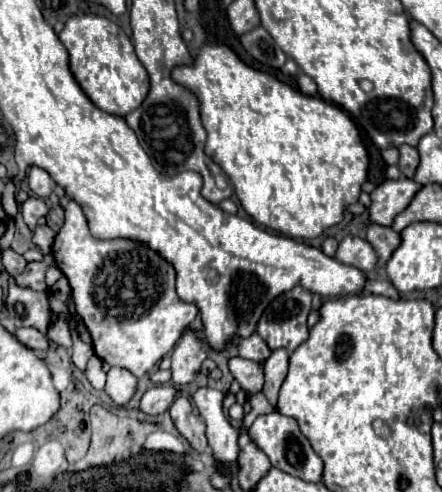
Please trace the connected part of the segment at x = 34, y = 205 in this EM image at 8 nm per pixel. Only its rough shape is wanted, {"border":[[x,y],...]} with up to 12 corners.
{"border":[[30,195],[22,203],[22,217],[30,231],[36,219],[48,213],[40,197]]}

